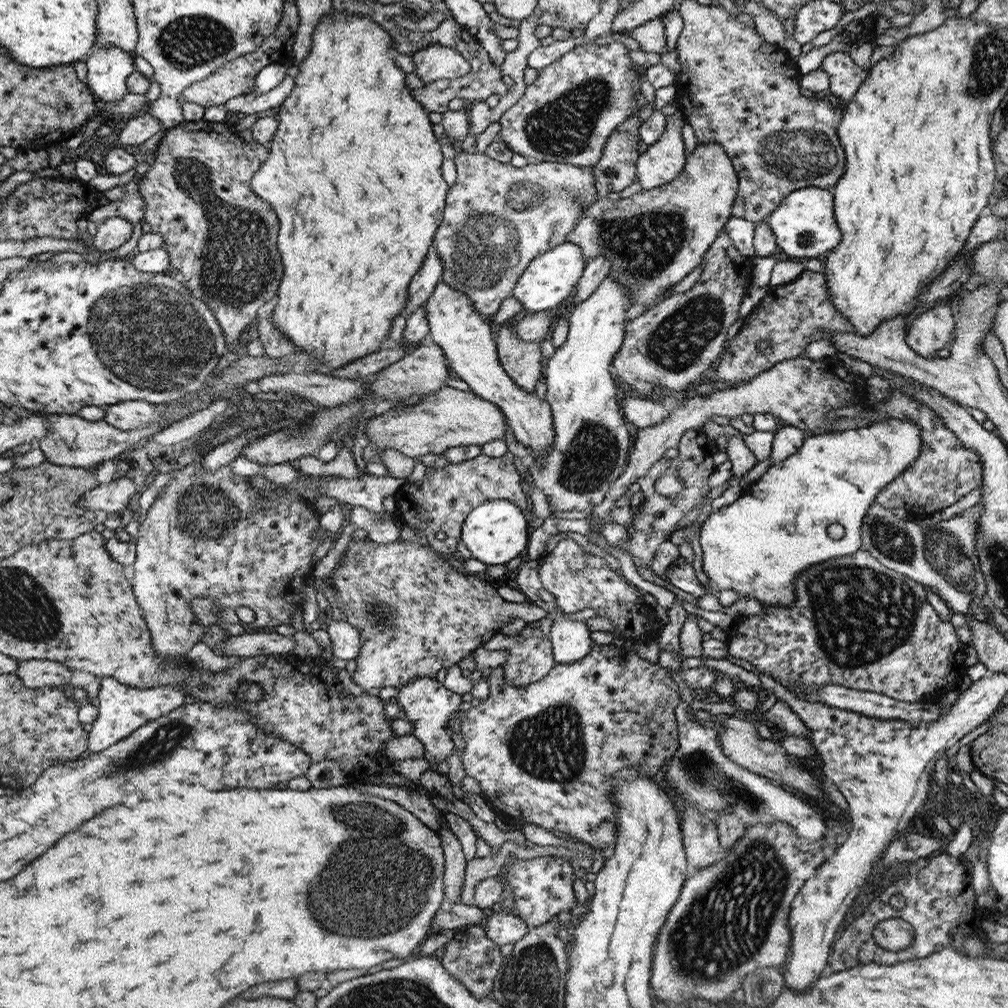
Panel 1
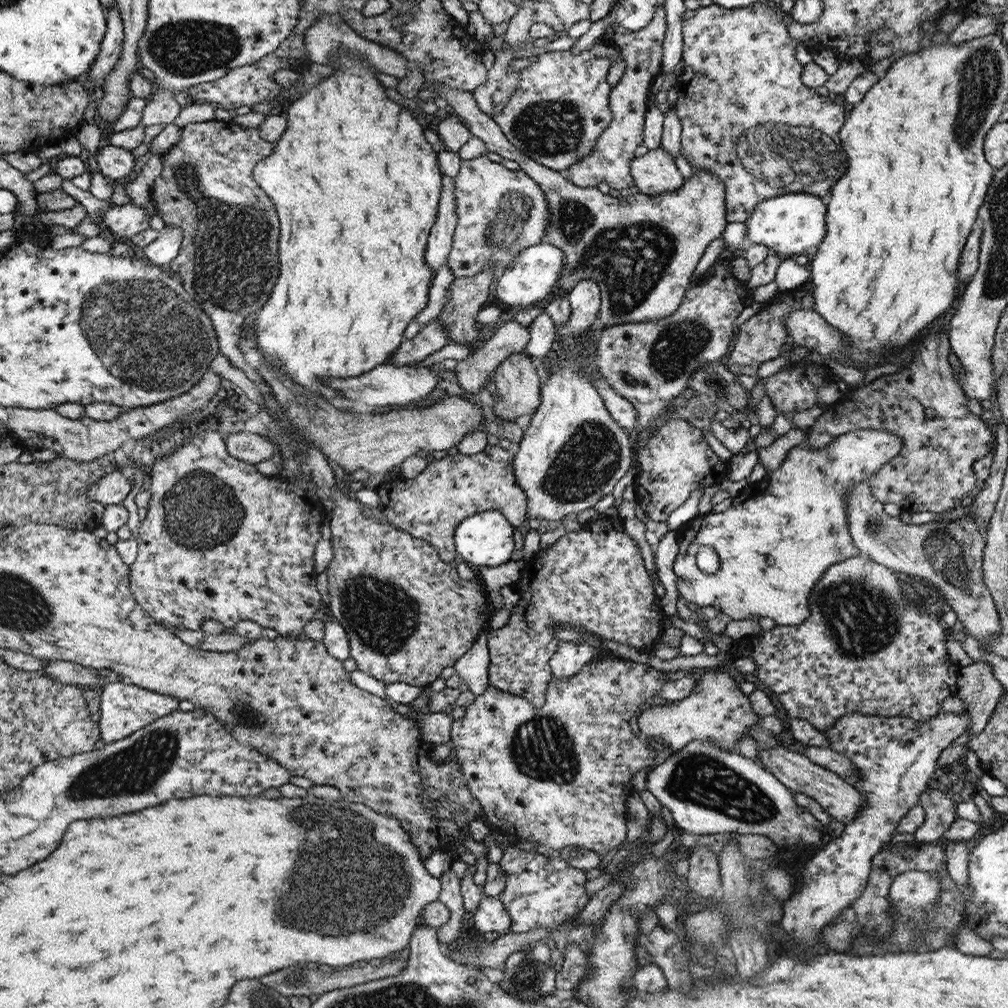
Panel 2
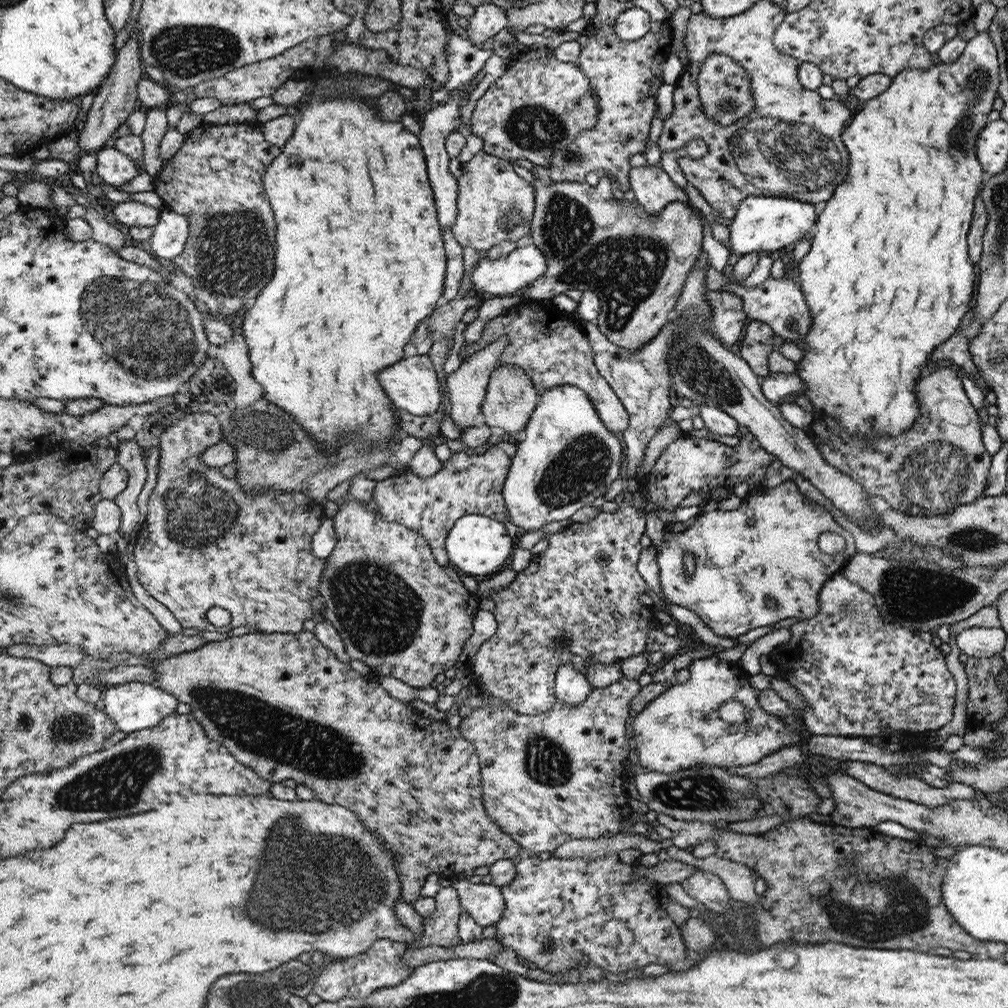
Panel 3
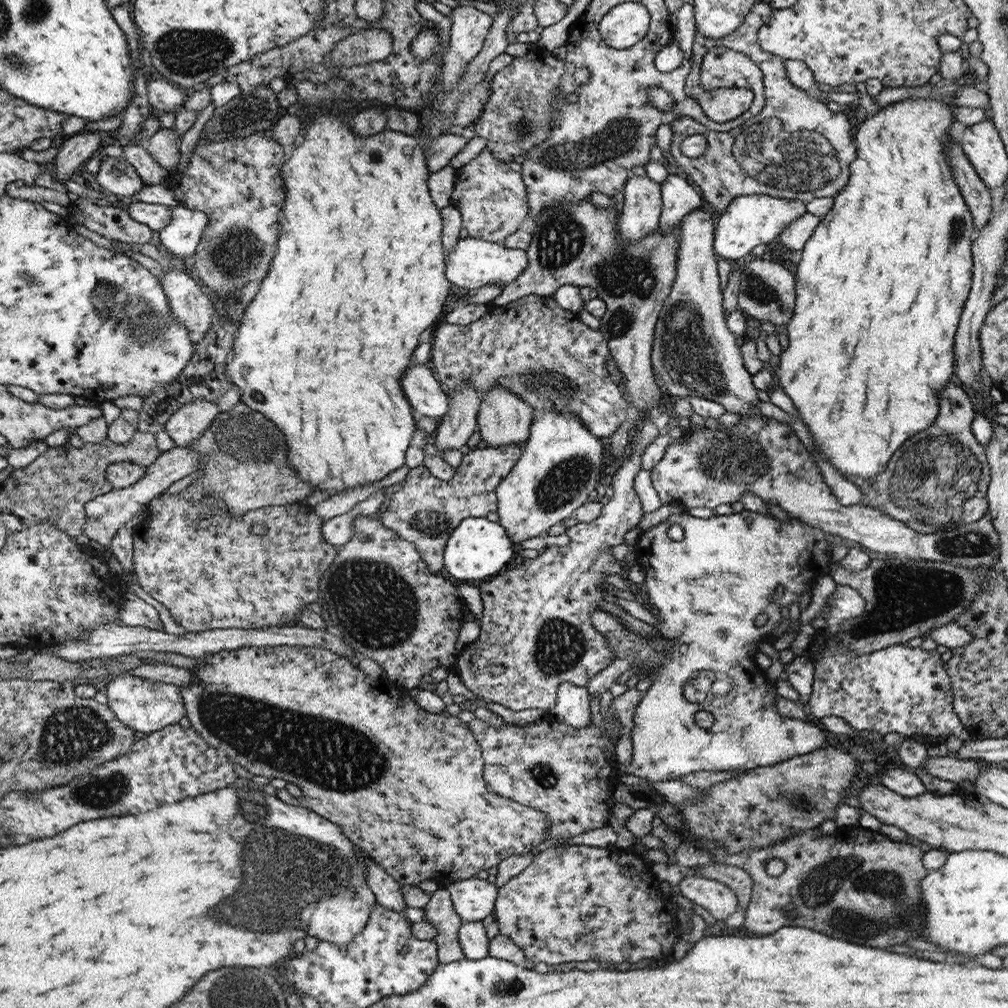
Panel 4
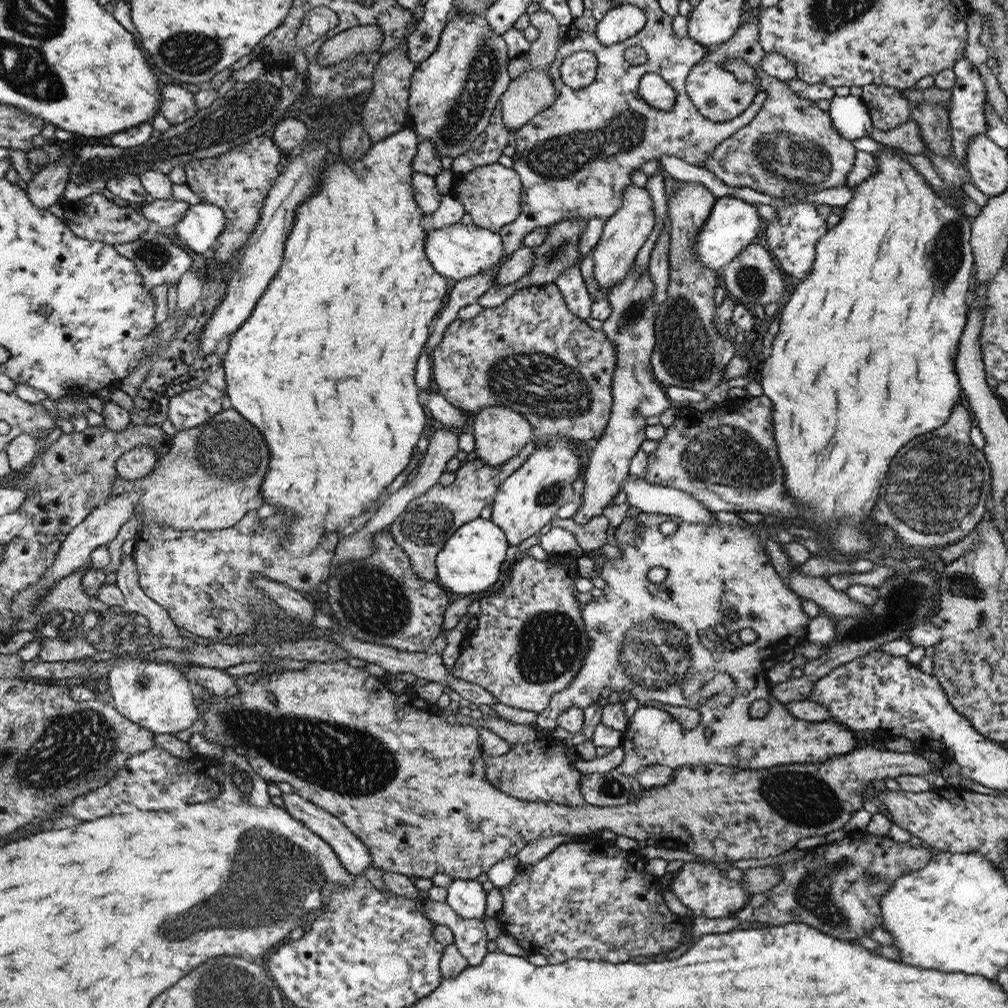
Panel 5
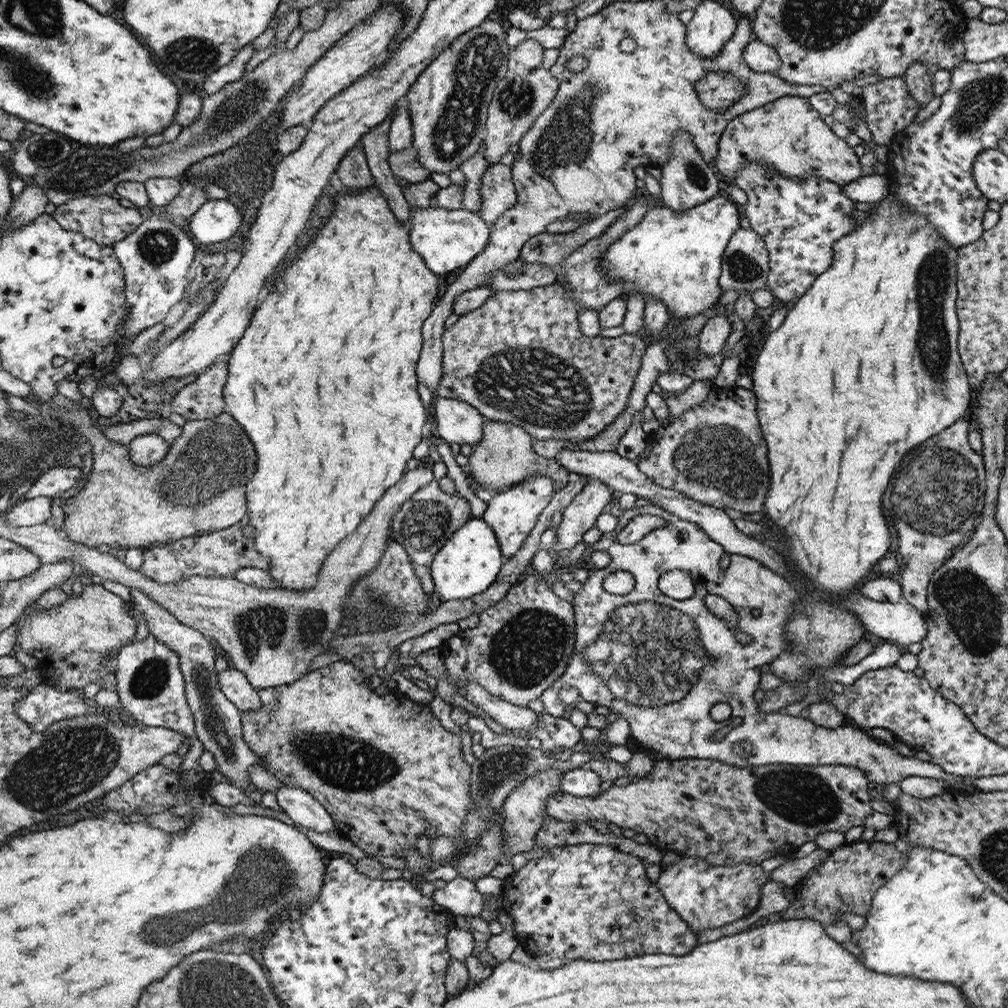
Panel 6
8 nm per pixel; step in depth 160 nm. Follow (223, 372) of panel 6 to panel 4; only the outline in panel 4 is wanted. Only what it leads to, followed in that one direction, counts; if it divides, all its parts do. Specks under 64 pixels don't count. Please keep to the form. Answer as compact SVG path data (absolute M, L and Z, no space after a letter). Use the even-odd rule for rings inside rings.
M196 400L172 414L166 421L165 430L176 447L188 448L203 436L203 432L215 422L220 413L216 404Z

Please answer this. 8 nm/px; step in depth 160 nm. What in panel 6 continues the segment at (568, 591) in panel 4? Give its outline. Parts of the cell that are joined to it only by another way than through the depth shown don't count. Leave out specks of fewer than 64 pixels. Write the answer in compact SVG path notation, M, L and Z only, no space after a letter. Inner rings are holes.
M530 574L520 579L495 607L478 613L479 623L440 646L449 683L476 681L494 696L528 706L562 677L577 640L575 610L551 588L551 579Z

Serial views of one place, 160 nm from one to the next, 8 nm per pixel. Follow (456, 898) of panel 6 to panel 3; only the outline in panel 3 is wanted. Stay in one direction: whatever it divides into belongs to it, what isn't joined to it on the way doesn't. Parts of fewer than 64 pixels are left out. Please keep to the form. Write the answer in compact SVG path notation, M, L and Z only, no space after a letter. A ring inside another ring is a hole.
M466 879L454 880L451 886L457 890L463 909L467 910L470 916L483 928L495 925L502 918L505 900L500 887L482 882L475 884Z

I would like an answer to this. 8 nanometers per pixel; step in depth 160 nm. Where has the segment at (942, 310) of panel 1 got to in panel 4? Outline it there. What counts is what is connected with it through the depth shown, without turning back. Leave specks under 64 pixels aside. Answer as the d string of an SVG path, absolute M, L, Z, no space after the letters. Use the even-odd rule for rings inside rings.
M948 381L941 390L936 420L928 428L918 431L914 436L908 437L908 440L905 440L903 444L900 445L900 448L892 455L892 458L887 462L883 471L880 471L871 481L860 478L849 478L850 481L859 485L861 487L861 491L865 494L865 497L861 500L860 504L868 505L869 507L881 510L888 516L909 524L910 528L912 528L914 532L924 534L936 534L936 532L942 532L942 530L954 530L954 528L958 525L981 519L986 513L989 512L987 488L989 487L991 479L991 468L985 453L985 446L976 440L976 437L971 429L974 415L974 403L972 403L971 399L964 392L964 387L959 387L955 383Z

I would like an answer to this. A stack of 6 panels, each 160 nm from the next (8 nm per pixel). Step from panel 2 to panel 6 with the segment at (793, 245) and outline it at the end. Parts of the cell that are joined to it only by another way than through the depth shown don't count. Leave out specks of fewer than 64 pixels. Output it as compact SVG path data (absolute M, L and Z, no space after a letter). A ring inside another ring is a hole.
M721 195L681 212L674 212L663 203L662 206L651 205L644 218L634 228L611 244L609 250L603 254L601 267L611 283L625 284L625 291L622 293L625 299L636 290L640 290L645 296L645 302L650 297L663 300L670 319L674 317L675 321L684 322L705 310L714 309L714 305L722 296L723 289L719 285L719 276L723 252L731 236L734 236L740 227L740 209L735 202Z

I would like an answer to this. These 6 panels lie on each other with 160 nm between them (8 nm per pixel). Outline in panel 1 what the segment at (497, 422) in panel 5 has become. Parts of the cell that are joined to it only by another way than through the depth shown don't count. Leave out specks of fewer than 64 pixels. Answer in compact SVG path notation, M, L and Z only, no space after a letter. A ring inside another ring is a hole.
M514 323L500 328L496 342L498 342L499 360L504 370L525 391L536 390L534 386L542 378L540 343L520 340L514 332Z

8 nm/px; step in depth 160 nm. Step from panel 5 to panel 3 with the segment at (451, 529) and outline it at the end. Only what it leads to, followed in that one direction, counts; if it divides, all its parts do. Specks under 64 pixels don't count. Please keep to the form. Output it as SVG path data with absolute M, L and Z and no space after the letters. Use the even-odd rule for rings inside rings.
M505 438L482 454L455 449L452 457L442 461L440 470L432 476L422 477L408 470L378 481L374 492L378 512L385 521L396 521L420 533L429 542L435 561L449 566L447 539L459 519L480 514L501 523L508 520L503 484L515 458L516 447L514 440Z

